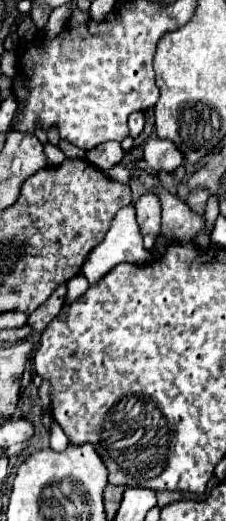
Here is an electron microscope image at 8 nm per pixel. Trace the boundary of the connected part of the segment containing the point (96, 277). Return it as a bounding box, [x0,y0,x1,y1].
[82,205,154,285]

